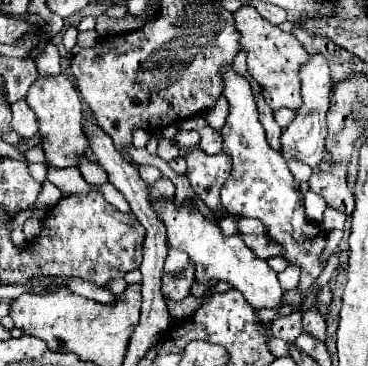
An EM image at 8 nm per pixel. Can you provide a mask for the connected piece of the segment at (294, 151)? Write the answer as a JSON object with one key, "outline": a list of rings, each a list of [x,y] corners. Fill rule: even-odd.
{"outline":[[[310,55],[308,63],[300,67],[300,79],[302,79],[302,107],[296,111],[294,121],[284,129],[282,133],[282,155],[286,159],[296,157],[298,161],[314,167],[322,161],[322,151],[324,151],[324,137],[326,137],[326,111],[328,111],[328,101],[330,101],[330,71],[324,55]]]}

